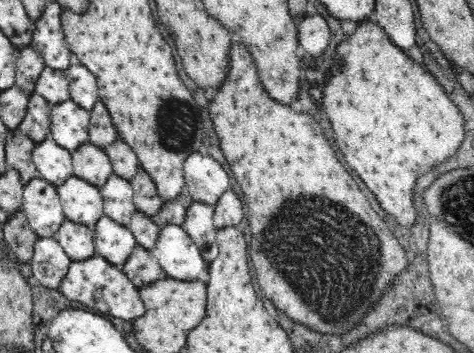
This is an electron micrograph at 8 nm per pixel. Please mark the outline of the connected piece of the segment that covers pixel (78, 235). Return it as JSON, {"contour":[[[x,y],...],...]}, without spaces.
{"contour":[[[65,218],[60,230],[53,236],[59,241],[72,262],[87,260],[96,254],[94,230]]]}

